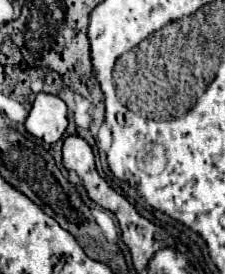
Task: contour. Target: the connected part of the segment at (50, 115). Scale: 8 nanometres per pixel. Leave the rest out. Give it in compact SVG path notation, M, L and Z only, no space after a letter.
M39 93L25 121L25 129L45 143L59 141L67 129L67 105L55 95Z

